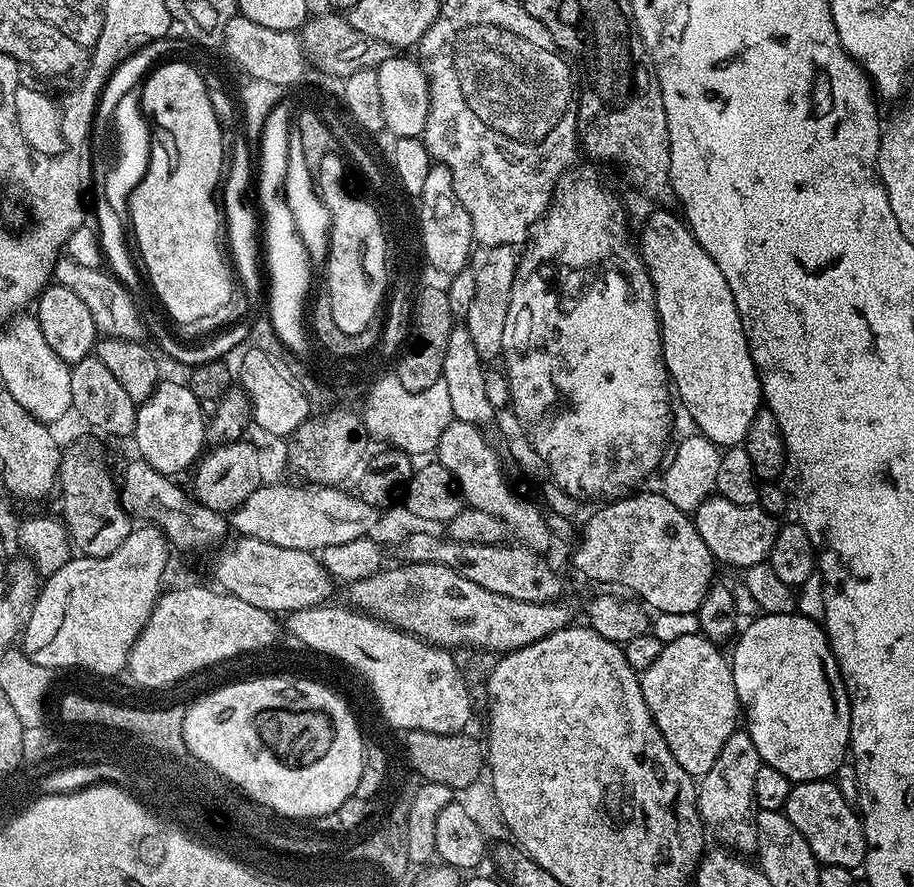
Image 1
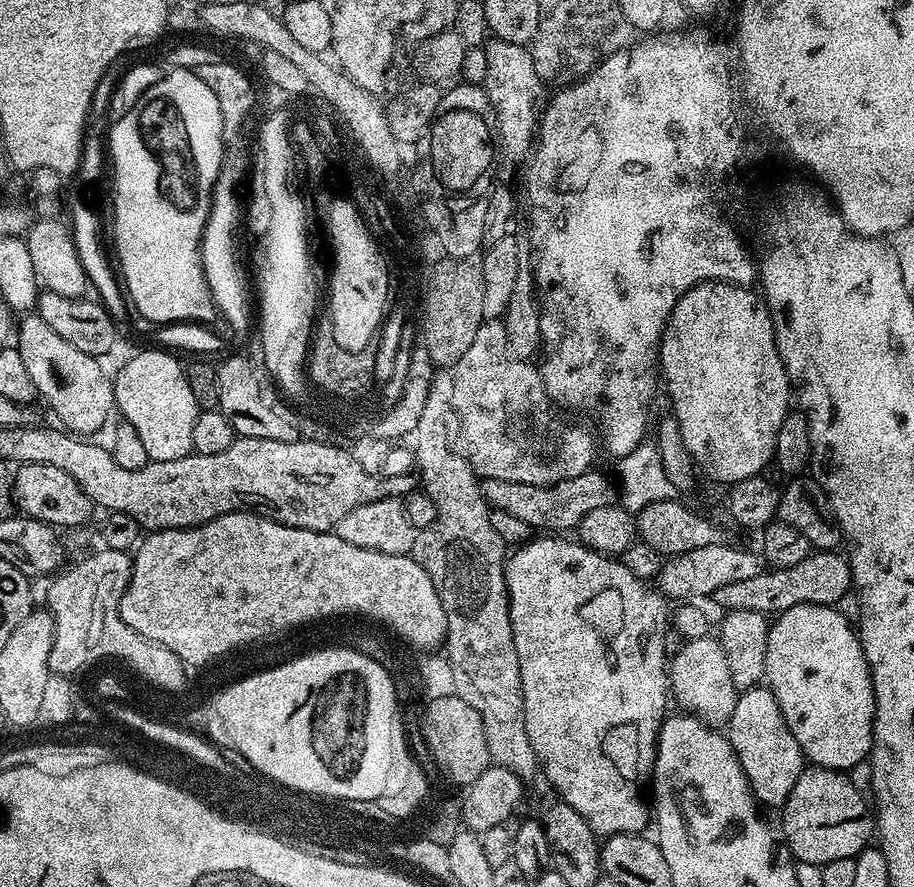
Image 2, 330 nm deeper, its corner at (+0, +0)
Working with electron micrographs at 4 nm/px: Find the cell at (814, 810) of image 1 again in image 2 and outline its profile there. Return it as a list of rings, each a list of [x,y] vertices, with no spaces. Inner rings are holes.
[[[805,767],[782,809],[782,836],[787,851],[797,861],[819,866],[838,862],[838,858],[855,858],[869,847],[871,840],[868,839],[874,836],[874,820],[870,815],[869,801],[868,804],[866,801],[864,794],[854,790],[854,782],[850,782],[847,771]]]

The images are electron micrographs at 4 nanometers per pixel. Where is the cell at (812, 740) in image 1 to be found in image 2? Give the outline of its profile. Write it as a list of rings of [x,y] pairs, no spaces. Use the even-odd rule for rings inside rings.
[[[799,604],[779,613],[768,630],[764,680],[782,710],[782,718],[786,718],[786,726],[790,726],[790,734],[798,738],[805,761],[818,768],[847,770],[865,763],[872,755],[876,703],[857,629],[840,610],[827,604]]]

